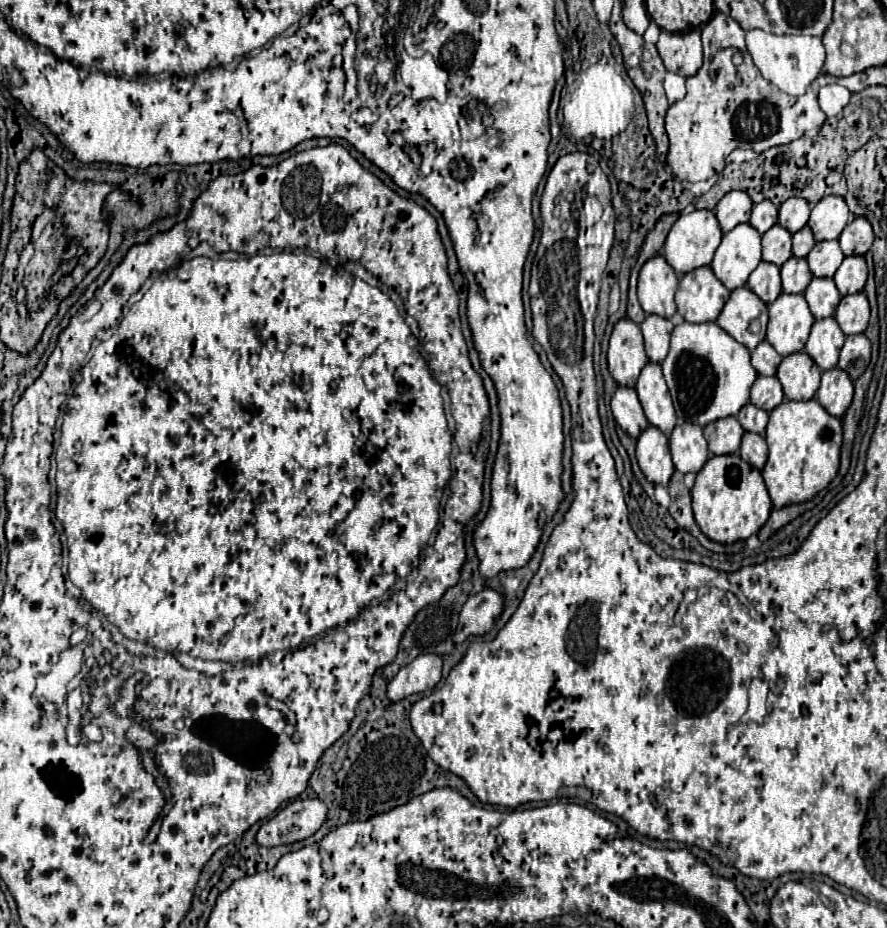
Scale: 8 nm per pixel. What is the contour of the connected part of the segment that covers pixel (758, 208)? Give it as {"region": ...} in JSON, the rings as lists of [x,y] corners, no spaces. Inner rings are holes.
{"region":[[[762,201],[758,205],[752,207],[752,215],[750,215],[750,225],[764,235],[772,225],[776,225],[778,221],[778,207],[770,201]]]}

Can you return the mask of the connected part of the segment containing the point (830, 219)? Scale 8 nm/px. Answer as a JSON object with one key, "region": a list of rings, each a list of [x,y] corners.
{"region":[[[830,195],[830,197],[820,199],[812,207],[808,227],[812,229],[814,239],[818,243],[820,241],[832,241],[832,239],[840,237],[842,229],[848,223],[848,217],[850,217],[850,211],[848,211],[844,199]]]}

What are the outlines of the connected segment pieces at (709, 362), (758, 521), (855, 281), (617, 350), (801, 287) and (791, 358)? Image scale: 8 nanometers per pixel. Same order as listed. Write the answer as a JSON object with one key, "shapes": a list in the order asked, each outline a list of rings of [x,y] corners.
{"shapes":[[[[680,323],[672,331],[670,353],[662,361],[664,379],[668,383],[676,415],[692,425],[708,425],[712,421],[736,415],[750,403],[750,387],[758,373],[750,365],[750,353],[734,341],[716,323]]],[[[716,455],[708,459],[696,475],[692,487],[692,509],[702,533],[716,543],[746,541],[756,535],[772,513],[772,501],[758,469],[742,461],[738,455]]],[[[846,257],[842,261],[842,265],[838,267],[836,275],[834,275],[834,283],[840,291],[840,295],[848,295],[848,293],[860,293],[864,289],[866,283],[866,261],[864,257]]],[[[622,319],[614,325],[608,347],[608,369],[620,387],[634,387],[642,367],[648,363],[640,327]]],[[[790,257],[782,265],[782,291],[784,293],[802,295],[806,291],[806,287],[810,285],[810,281],[812,281],[812,273],[808,269],[806,259]]],[[[804,351],[784,357],[778,367],[778,373],[776,373],[776,377],[782,383],[784,395],[790,401],[814,399],[816,389],[820,387],[820,375],[822,375],[822,371]]]]}

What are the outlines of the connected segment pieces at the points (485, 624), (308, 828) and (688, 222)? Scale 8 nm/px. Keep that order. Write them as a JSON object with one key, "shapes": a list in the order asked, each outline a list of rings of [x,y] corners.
{"shapes":[[[[484,589],[478,595],[466,599],[460,611],[460,627],[456,639],[466,639],[468,635],[484,635],[492,629],[494,619],[502,611],[502,597],[492,591]]],[[[320,799],[288,803],[280,813],[266,821],[256,833],[256,843],[264,847],[288,845],[312,837],[326,821],[328,807]]],[[[688,211],[688,213],[680,213],[678,221],[672,225],[666,243],[662,247],[662,255],[668,261],[668,265],[672,265],[672,269],[676,271],[676,275],[686,275],[698,267],[708,267],[712,263],[714,251],[718,249],[722,241],[722,231],[718,227],[716,215],[712,211]]]]}

